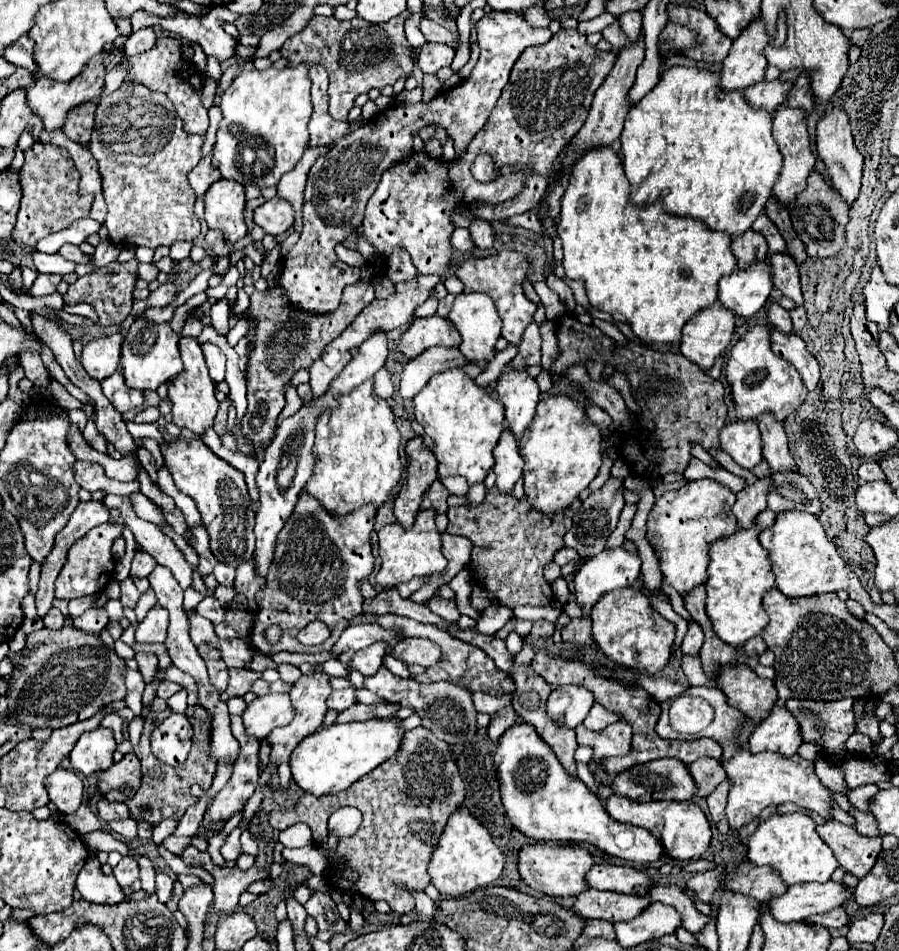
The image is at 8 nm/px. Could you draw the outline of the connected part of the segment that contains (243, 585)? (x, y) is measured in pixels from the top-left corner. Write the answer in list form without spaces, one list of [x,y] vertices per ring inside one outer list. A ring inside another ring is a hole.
[[[251,558],[251,560],[243,562],[236,569],[235,590],[237,593],[243,594],[245,598],[249,598],[251,594],[255,594],[259,590],[259,586],[263,584],[263,578],[256,574],[254,566],[255,562]]]

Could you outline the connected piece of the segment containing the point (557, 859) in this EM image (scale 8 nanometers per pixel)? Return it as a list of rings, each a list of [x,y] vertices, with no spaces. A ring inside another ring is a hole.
[[[527,844],[519,850],[519,874],[523,882],[539,894],[555,896],[555,898],[569,898],[579,896],[587,882],[583,882],[583,874],[593,866],[593,856],[583,846],[561,846],[561,844]]]

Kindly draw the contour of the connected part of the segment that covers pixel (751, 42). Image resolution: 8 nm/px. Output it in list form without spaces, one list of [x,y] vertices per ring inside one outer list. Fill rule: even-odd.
[[[781,12],[779,14],[779,20],[777,20],[777,34],[771,36],[767,30],[765,30],[765,22],[757,16],[749,26],[747,30],[743,30],[743,34],[739,38],[733,40],[733,46],[729,50],[729,56],[723,60],[723,72],[721,72],[721,88],[723,90],[745,90],[747,86],[753,86],[755,82],[761,82],[765,78],[765,68],[767,68],[767,58],[761,54],[763,48],[767,44],[773,44],[773,46],[781,46],[787,38],[787,20],[785,20],[785,14]]]

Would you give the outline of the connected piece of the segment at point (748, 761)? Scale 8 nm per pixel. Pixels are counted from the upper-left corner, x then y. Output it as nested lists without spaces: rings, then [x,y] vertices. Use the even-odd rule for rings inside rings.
[[[741,748],[731,760],[721,760],[721,766],[727,772],[727,780],[731,782],[729,788],[729,802],[727,802],[727,820],[733,830],[743,828],[753,818],[761,814],[767,806],[779,806],[785,802],[795,802],[799,808],[805,808],[809,812],[817,812],[831,820],[829,808],[835,804],[829,796],[827,788],[821,784],[821,780],[815,774],[813,762],[803,760],[799,754],[793,754],[789,758],[777,754],[777,752],[761,752],[751,754],[747,748]]]

